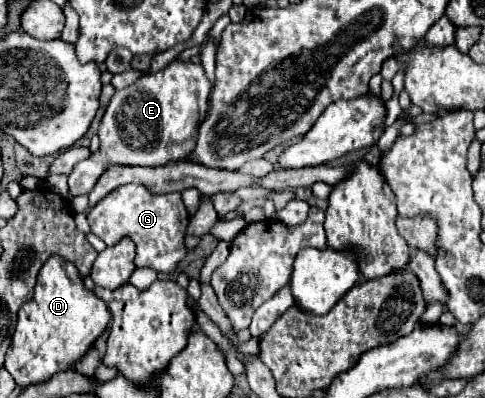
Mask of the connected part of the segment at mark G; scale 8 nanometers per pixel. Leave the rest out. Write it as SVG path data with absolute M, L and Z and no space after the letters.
M122 185L108 193L88 211L88 223L94 235L106 245L116 245L122 237L130 237L136 243L136 265L150 267L158 273L170 273L186 255L184 231L190 215L182 203L180 193L154 195L142 185Z

